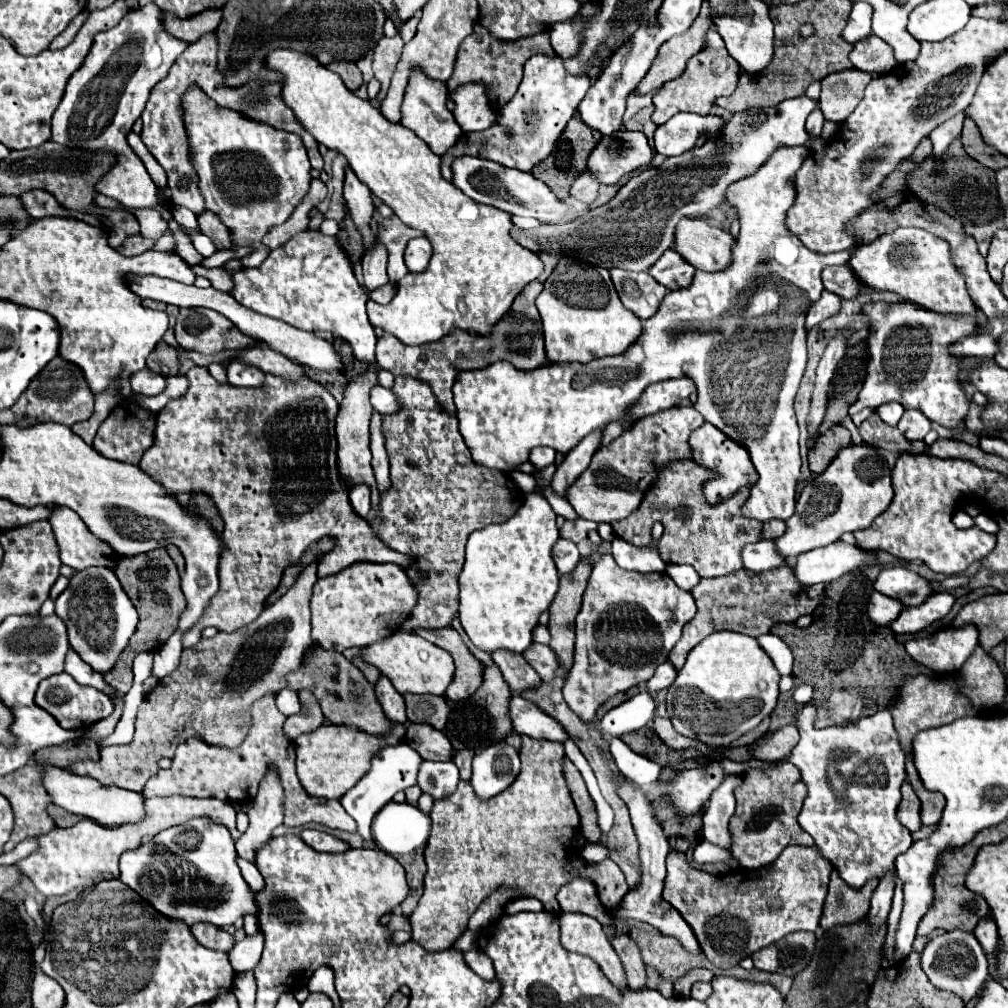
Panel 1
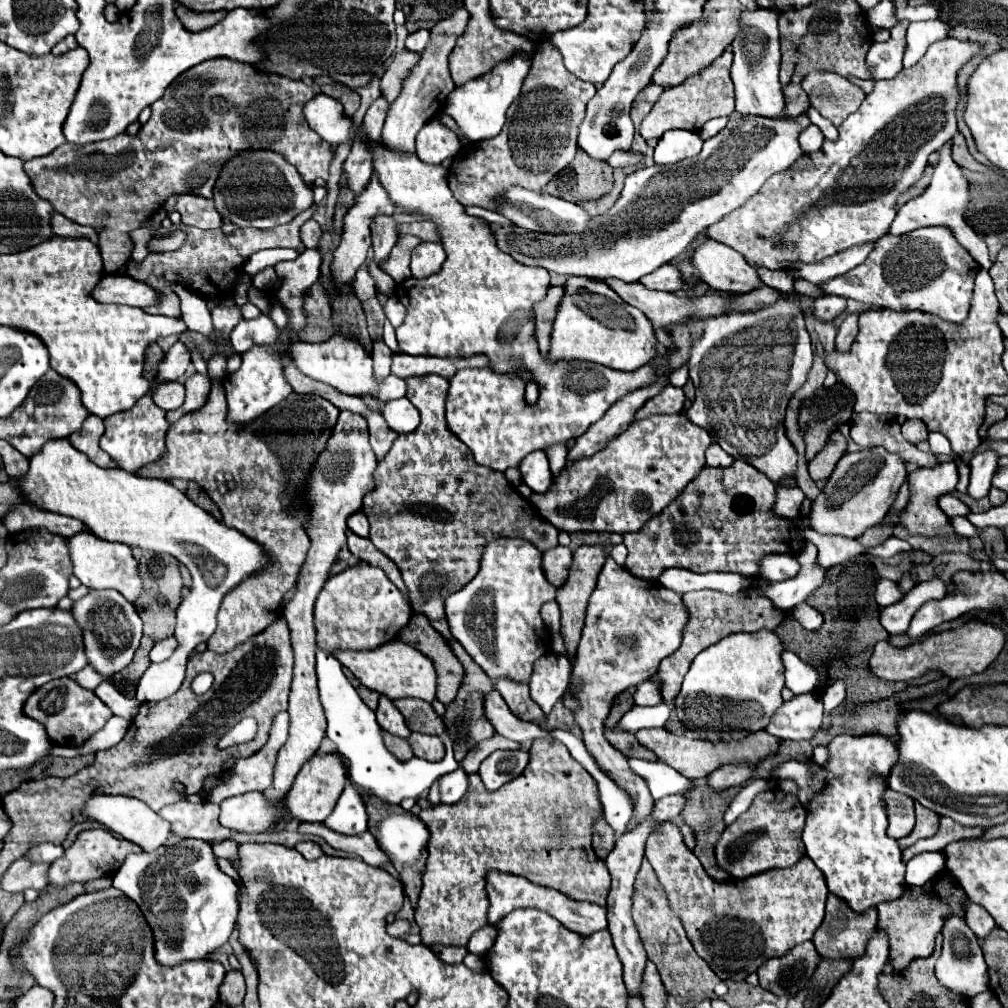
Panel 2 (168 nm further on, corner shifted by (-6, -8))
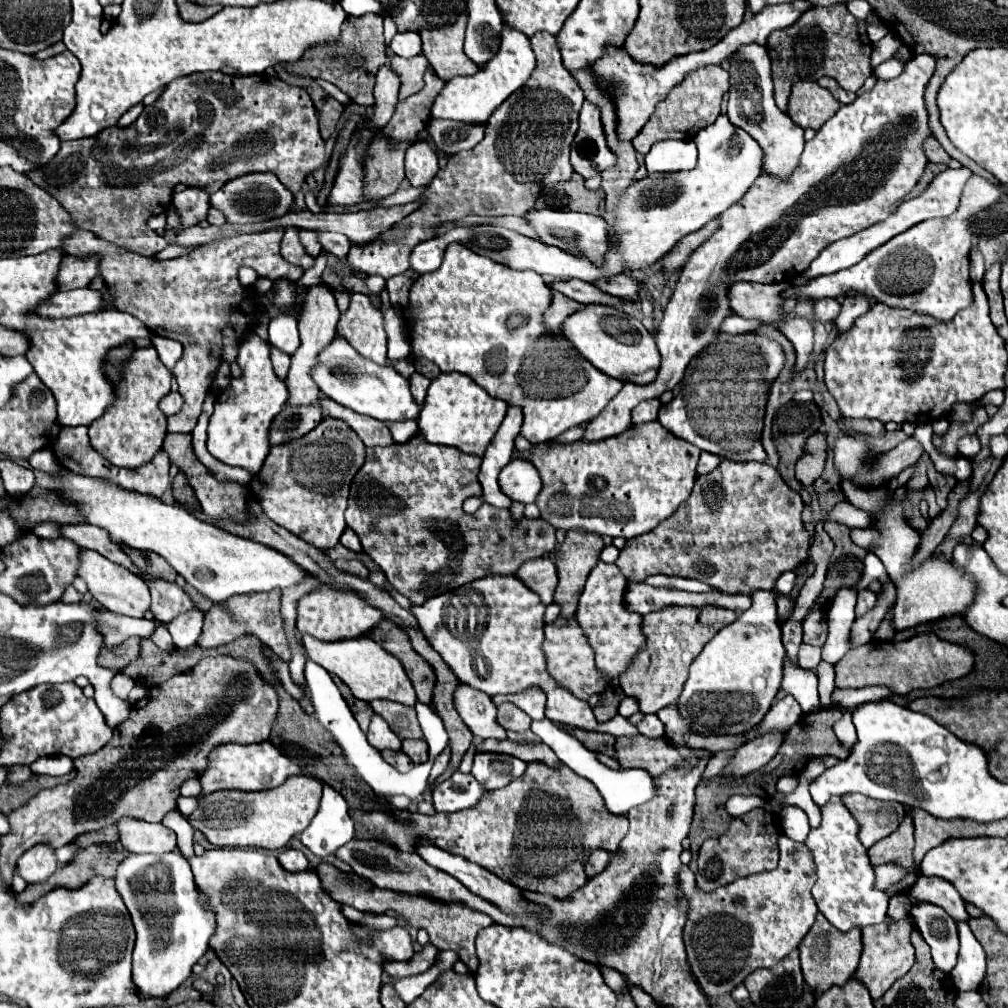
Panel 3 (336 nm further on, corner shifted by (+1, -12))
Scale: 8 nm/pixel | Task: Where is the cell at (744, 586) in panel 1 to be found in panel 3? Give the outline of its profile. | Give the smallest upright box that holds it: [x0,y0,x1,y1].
[619,606,737,714]

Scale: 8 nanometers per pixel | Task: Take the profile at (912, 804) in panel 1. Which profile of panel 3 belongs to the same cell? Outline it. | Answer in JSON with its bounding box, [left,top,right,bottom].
[843,794,905,848]

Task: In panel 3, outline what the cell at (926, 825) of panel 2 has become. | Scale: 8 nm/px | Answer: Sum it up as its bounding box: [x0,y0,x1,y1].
[869,816,915,870]

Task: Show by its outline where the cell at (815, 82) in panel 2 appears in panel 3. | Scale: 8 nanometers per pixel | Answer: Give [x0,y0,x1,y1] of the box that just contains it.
[789,82,839,130]

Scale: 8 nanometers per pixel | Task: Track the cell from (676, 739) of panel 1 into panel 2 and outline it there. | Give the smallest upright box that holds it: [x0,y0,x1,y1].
[636,728,778,780]

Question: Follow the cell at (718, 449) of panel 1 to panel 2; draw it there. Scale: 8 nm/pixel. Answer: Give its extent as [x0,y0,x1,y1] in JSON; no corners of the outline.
[706,442,732,466]

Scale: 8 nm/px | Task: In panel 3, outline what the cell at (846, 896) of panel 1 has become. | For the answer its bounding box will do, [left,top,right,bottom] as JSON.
[799,912,863,996]

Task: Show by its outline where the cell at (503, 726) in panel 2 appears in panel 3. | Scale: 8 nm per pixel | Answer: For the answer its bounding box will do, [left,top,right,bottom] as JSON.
[455,684,507,740]

